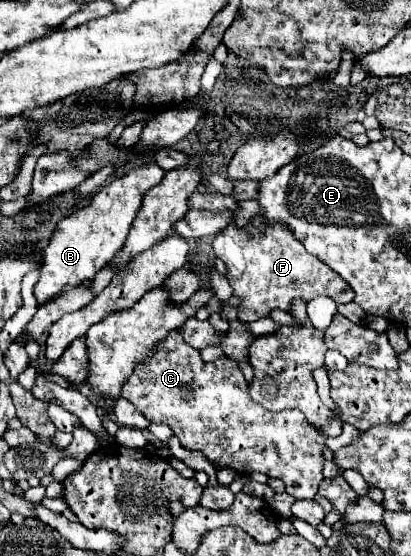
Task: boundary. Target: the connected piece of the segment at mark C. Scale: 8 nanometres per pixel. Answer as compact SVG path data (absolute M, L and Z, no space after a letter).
M180 327L172 329L156 347L154 355L140 361L122 385L124 399L134 403L150 423L170 425L186 449L202 451L216 467L230 467L240 473L260 471L282 479L292 497L314 499L324 479L322 449L326 443L302 411L270 413L254 403L238 363L204 363L200 351L182 341Z

